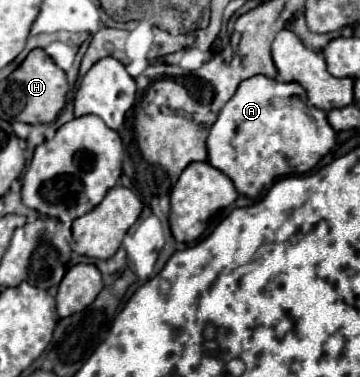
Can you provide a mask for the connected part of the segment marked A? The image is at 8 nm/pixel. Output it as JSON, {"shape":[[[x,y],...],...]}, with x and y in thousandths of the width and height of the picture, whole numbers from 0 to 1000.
{"shape":[[[700,202],[672,212],[656,249],[611,292],[606,318],[578,355],[578,430],[617,451],[656,493],[667,515],[689,525],[717,525],[739,499],[750,499],[761,472],[850,462],[867,451],[928,387],[933,350],[906,318],[906,297],[872,286],[856,271],[850,239],[828,218],[767,218],[739,202]]]}

